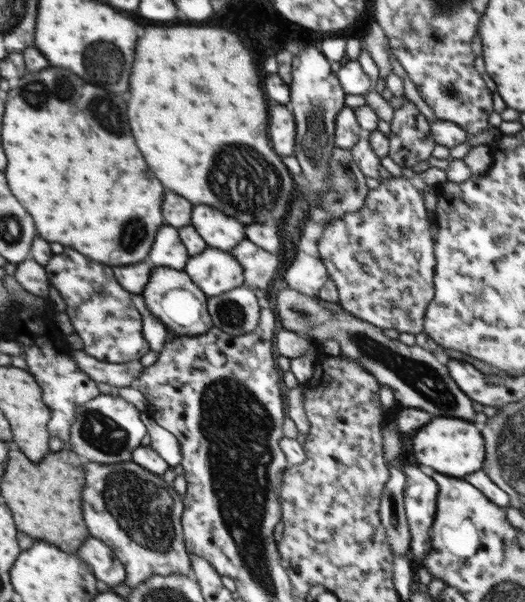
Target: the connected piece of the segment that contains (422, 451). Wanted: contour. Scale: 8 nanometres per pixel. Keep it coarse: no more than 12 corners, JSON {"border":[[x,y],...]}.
{"border":[[436,417],[414,437],[420,465],[466,477],[484,463],[480,431]]}

